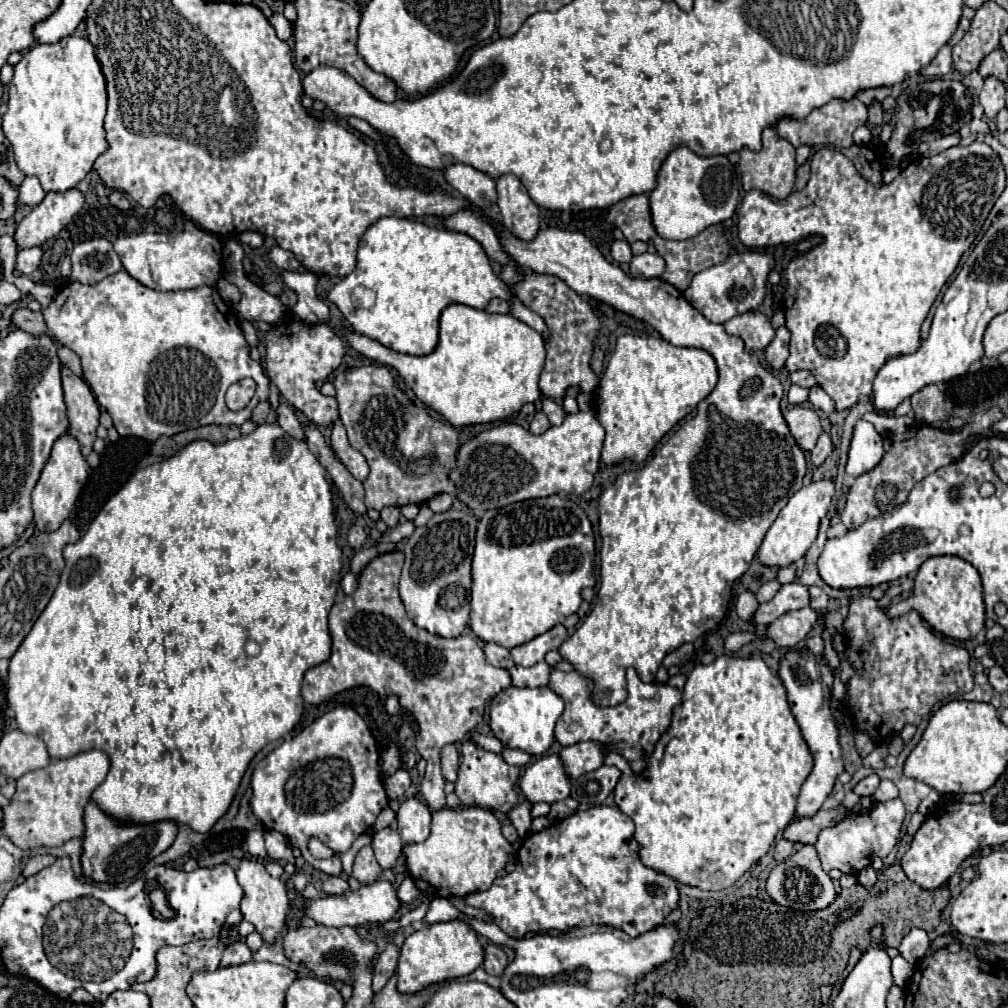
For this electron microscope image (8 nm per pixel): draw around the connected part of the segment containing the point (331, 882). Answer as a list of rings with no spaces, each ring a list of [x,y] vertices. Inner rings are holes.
[[[326,877],[322,881],[322,893],[334,893],[334,895],[342,895],[344,891],[348,891],[348,881],[344,877]]]

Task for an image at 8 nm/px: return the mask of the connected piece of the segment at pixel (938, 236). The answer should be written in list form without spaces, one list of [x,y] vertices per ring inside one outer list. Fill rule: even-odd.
[[[974,141],[968,147],[950,147],[934,157],[922,157],[914,163],[910,163],[890,185],[882,187],[882,185],[870,185],[868,181],[864,181],[858,171],[854,169],[852,161],[846,159],[842,153],[834,151],[834,149],[820,149],[814,153],[812,161],[812,175],[808,185],[802,191],[796,191],[792,195],[788,195],[788,199],[776,201],[770,195],[764,195],[762,191],[748,191],[742,199],[740,211],[738,211],[738,239],[746,245],[746,247],[774,247],[774,245],[792,245],[798,243],[800,239],[808,239],[812,243],[812,247],[804,253],[798,255],[790,261],[788,269],[782,271],[782,275],[788,281],[788,289],[784,295],[786,301],[786,327],[792,331],[792,339],[790,339],[790,357],[786,361],[786,369],[790,373],[798,371],[798,369],[808,369],[814,373],[818,385],[834,399],[836,403],[836,411],[844,411],[848,407],[852,407],[860,397],[870,397],[872,395],[872,383],[876,373],[880,371],[880,367],[898,355],[908,355],[914,353],[920,347],[920,325],[924,323],[932,303],[936,301],[940,289],[944,287],[944,283],[948,281],[948,277],[956,271],[960,257],[964,255],[964,251],[972,245],[972,241],[976,239],[976,235],[980,233],[992,205],[996,203],[996,199],[1002,195],[1004,187],[1006,187],[1006,175],[1004,175],[1004,165],[1000,163],[1000,157],[984,143],[984,141]]]

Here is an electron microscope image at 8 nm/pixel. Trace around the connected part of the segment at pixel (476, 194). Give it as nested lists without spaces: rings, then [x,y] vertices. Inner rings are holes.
[[[454,163],[444,169],[446,183],[462,197],[466,197],[476,207],[486,207],[496,203],[494,179],[470,165]]]

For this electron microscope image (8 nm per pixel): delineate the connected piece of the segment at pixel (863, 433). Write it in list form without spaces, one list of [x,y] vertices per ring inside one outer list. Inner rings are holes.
[[[860,419],[854,427],[854,435],[850,441],[848,449],[848,463],[846,463],[846,473],[852,477],[862,475],[864,471],[870,471],[880,463],[882,459],[882,437],[874,429],[872,423]]]

